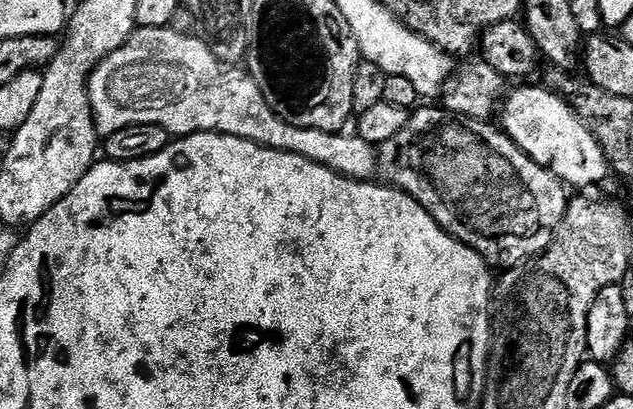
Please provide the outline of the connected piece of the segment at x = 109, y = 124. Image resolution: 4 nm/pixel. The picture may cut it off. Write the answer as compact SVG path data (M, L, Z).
M142 26L134 30L133 35L123 44L123 48L111 52L111 56L104 58L89 78L89 99L97 133L108 136L128 126L161 126L170 136L230 134L272 150L298 154L315 164L323 164L323 168L331 168L345 178L369 180L378 173L379 150L374 143L363 140L353 132L319 132L319 128L299 128L283 120L271 108L271 104L267 104L255 80L250 78L244 69L237 69L241 68L230 68L226 63L220 62L200 37L180 35L179 32L164 26Z

